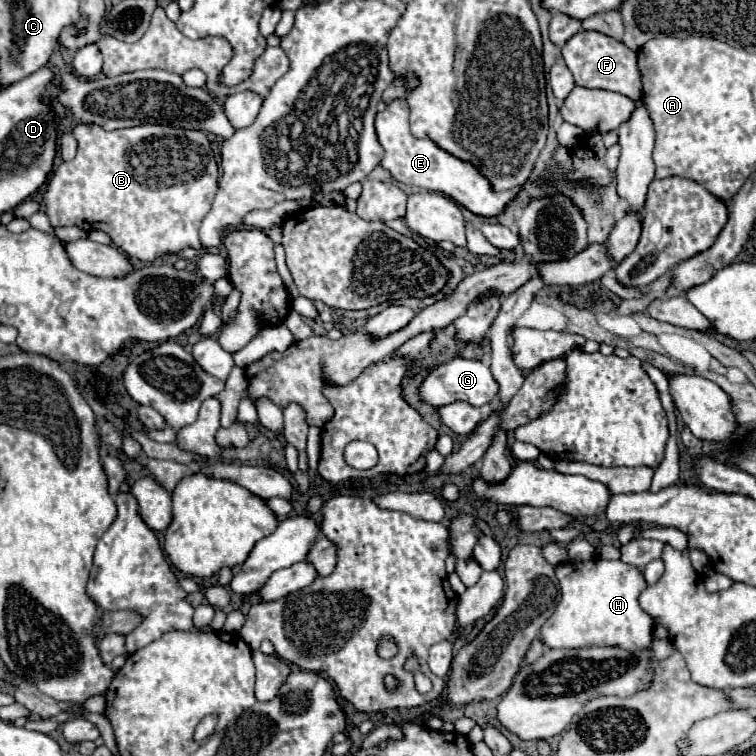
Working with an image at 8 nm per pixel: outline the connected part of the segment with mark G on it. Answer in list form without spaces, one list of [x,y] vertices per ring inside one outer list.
[[[455,357],[453,361],[435,367],[427,379],[423,381],[419,395],[423,401],[427,401],[433,407],[443,407],[443,405],[451,405],[455,401],[467,401],[469,405],[475,407],[483,407],[487,403],[491,403],[499,393],[499,385],[491,375],[491,369],[479,361],[479,359],[463,359],[463,357]]]

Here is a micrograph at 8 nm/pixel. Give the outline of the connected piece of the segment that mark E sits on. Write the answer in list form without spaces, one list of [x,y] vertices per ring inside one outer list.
[[[403,99],[391,101],[385,107],[385,111],[379,111],[375,117],[377,139],[379,139],[381,147],[385,149],[381,167],[387,169],[395,181],[405,183],[405,185],[417,185],[417,187],[423,187],[427,191],[443,193],[443,195],[455,199],[459,205],[473,211],[475,215],[485,215],[485,217],[499,215],[503,211],[503,207],[507,205],[507,201],[517,195],[519,189],[495,193],[491,189],[489,181],[471,163],[455,159],[447,151],[439,149],[433,141],[415,139],[409,133],[407,123],[409,123],[409,109],[407,109],[407,101],[403,101]]]

